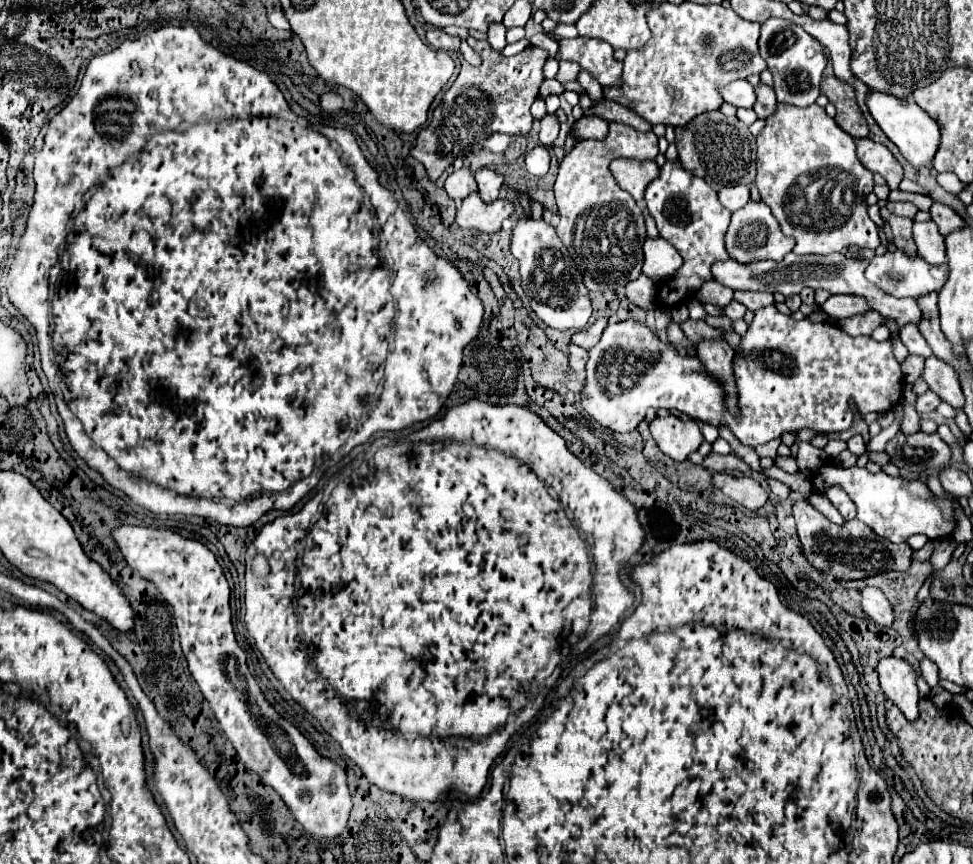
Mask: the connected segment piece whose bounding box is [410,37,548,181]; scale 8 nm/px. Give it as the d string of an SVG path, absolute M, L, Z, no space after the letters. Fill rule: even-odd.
M468 37L468 45L482 57L482 65L472 67L462 61L458 79L444 93L442 103L434 109L430 125L418 133L416 145L410 151L410 155L426 167L430 181L438 181L438 177L454 163L454 159L466 157L480 149L490 133L526 135L534 121L530 115L530 105L538 97L538 89L544 81L542 67L548 59L548 53L530 45L514 57L502 57L490 47L488 41L476 41L474 37ZM442 115L456 115L456 119L442 121Z

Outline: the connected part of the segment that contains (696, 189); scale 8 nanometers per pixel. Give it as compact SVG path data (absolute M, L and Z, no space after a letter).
M666 161L654 185L648 185L646 189L646 205L656 221L660 237L666 239L670 245L674 245L680 257L684 259L682 267L670 279L660 283L656 299L676 299L676 303L688 301L698 293L698 289L706 281L714 279L710 271L712 265L730 259L724 247L730 211L722 207L716 191L706 181L690 175L690 171L686 171L680 165L680 161Z

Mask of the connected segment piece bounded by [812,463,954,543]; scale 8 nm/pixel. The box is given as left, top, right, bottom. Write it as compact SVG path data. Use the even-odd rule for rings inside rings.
M824 463L812 475L812 489L824 493L828 487L840 485L852 503L856 505L858 519L867 524L880 537L902 543L910 535L922 533L928 539L948 537L954 529L954 511L952 511L952 495L944 495L942 499L934 499L930 489L920 481L908 481L902 477L890 477L886 473L868 473L860 467L842 467L836 463Z

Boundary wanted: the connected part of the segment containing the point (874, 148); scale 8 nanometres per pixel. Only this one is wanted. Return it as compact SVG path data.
M856 139L856 153L866 169L880 173L888 181L890 189L898 189L898 183L902 181L902 165L888 151L888 147L874 143L872 139Z

